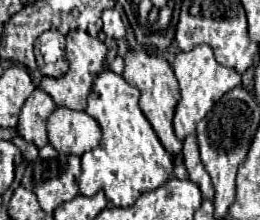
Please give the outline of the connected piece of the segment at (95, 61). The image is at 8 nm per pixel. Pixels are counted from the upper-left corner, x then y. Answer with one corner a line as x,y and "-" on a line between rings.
69,31
67,45
65,45
65,57
69,61
69,71
65,75
61,75
59,79
43,77
39,87
55,101
57,107
67,107
67,109
73,109
73,111
83,111
87,107
87,93
91,89
91,83
93,83
93,79
103,69
105,55
107,55
107,47
99,39
91,37
85,31

